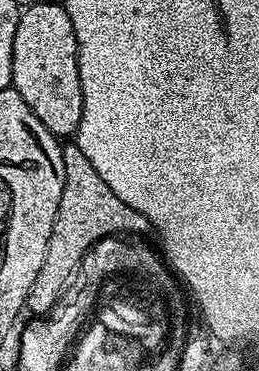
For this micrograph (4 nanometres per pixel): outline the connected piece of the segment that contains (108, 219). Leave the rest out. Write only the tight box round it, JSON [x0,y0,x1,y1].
[25,141,150,317]

